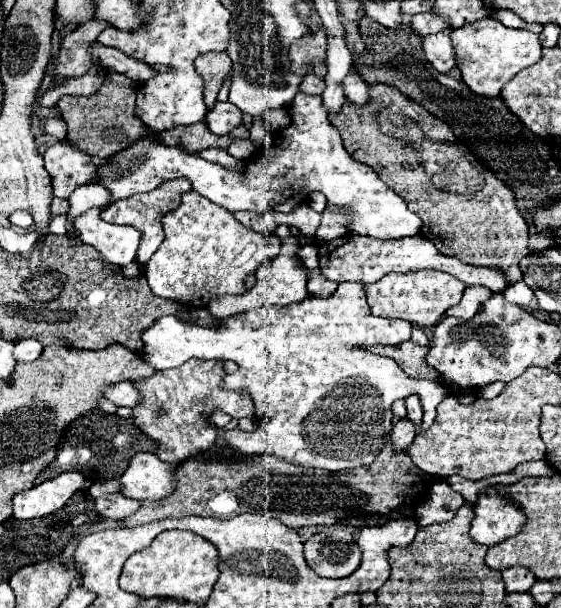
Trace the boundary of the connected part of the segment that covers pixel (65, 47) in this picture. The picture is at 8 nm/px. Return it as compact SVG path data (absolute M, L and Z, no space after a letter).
M91 19L89 23L67 33L61 41L57 59L47 65L47 73L61 79L73 79L73 77L85 75L93 65L89 47L105 27L107 23Z

